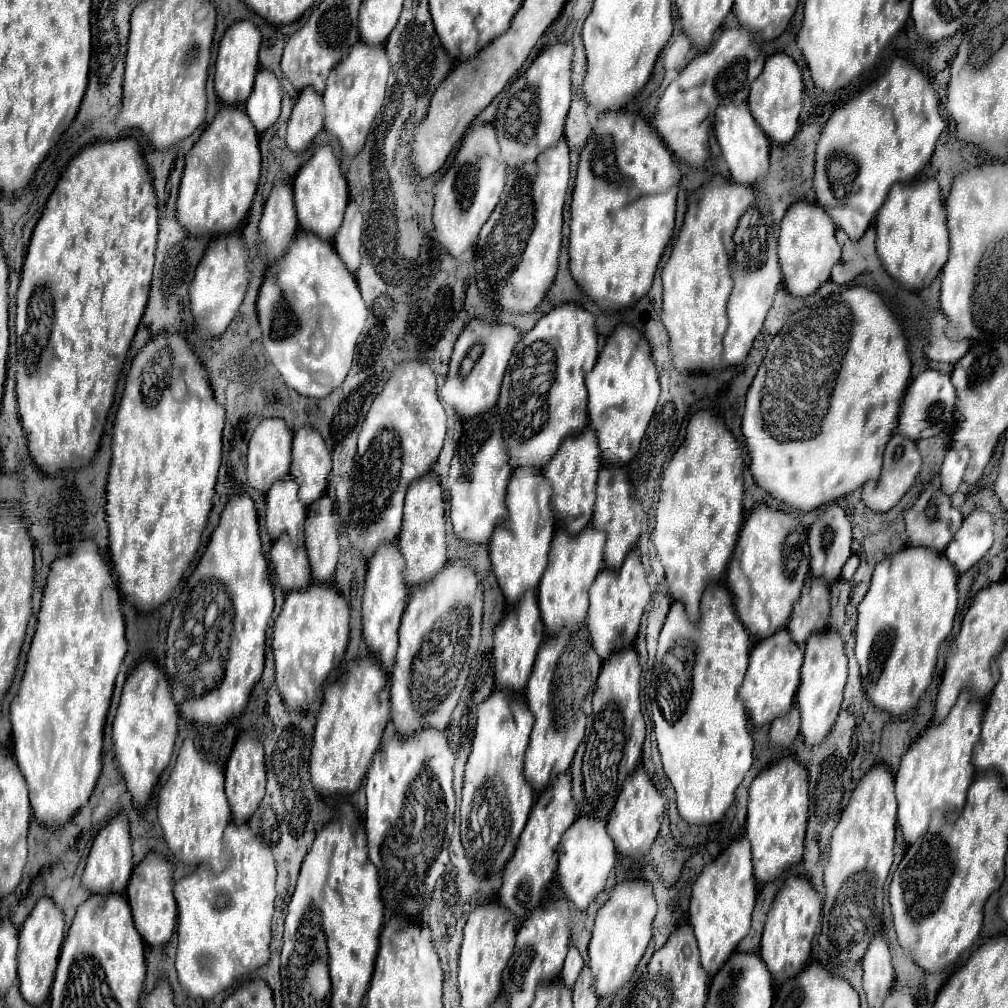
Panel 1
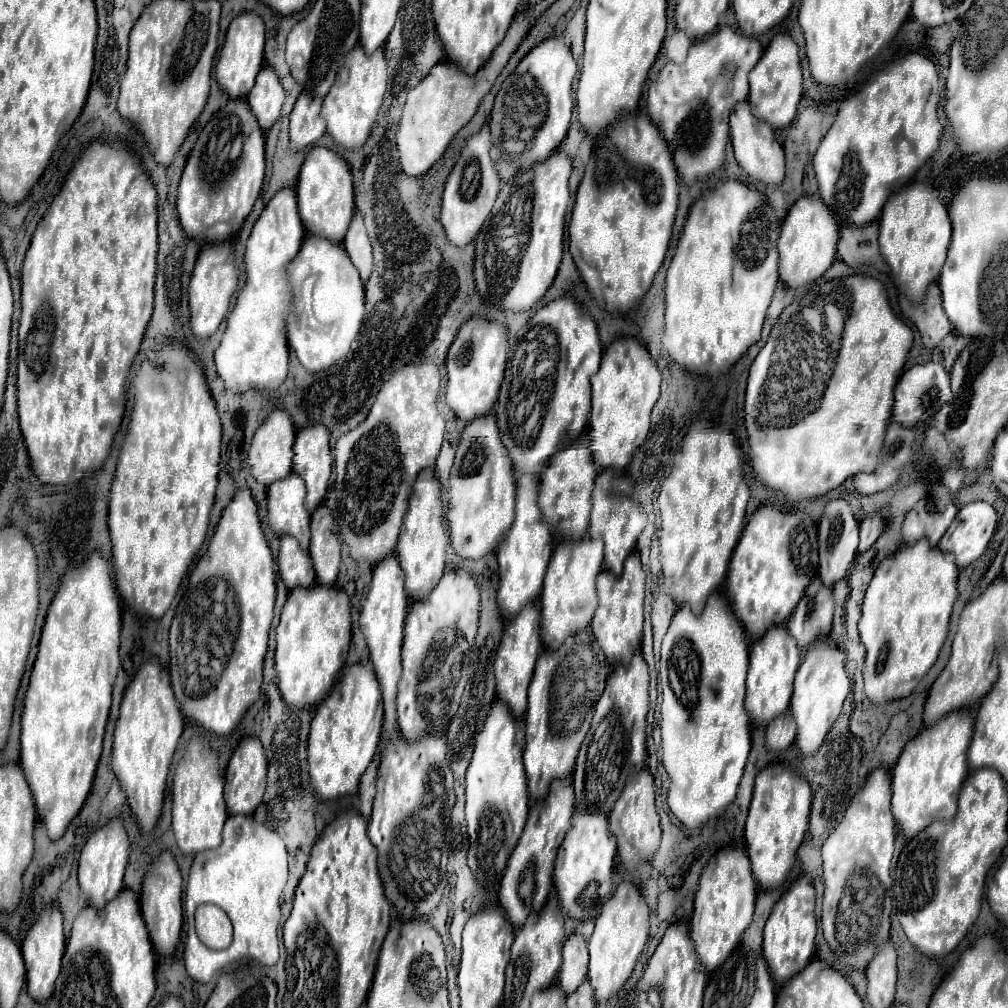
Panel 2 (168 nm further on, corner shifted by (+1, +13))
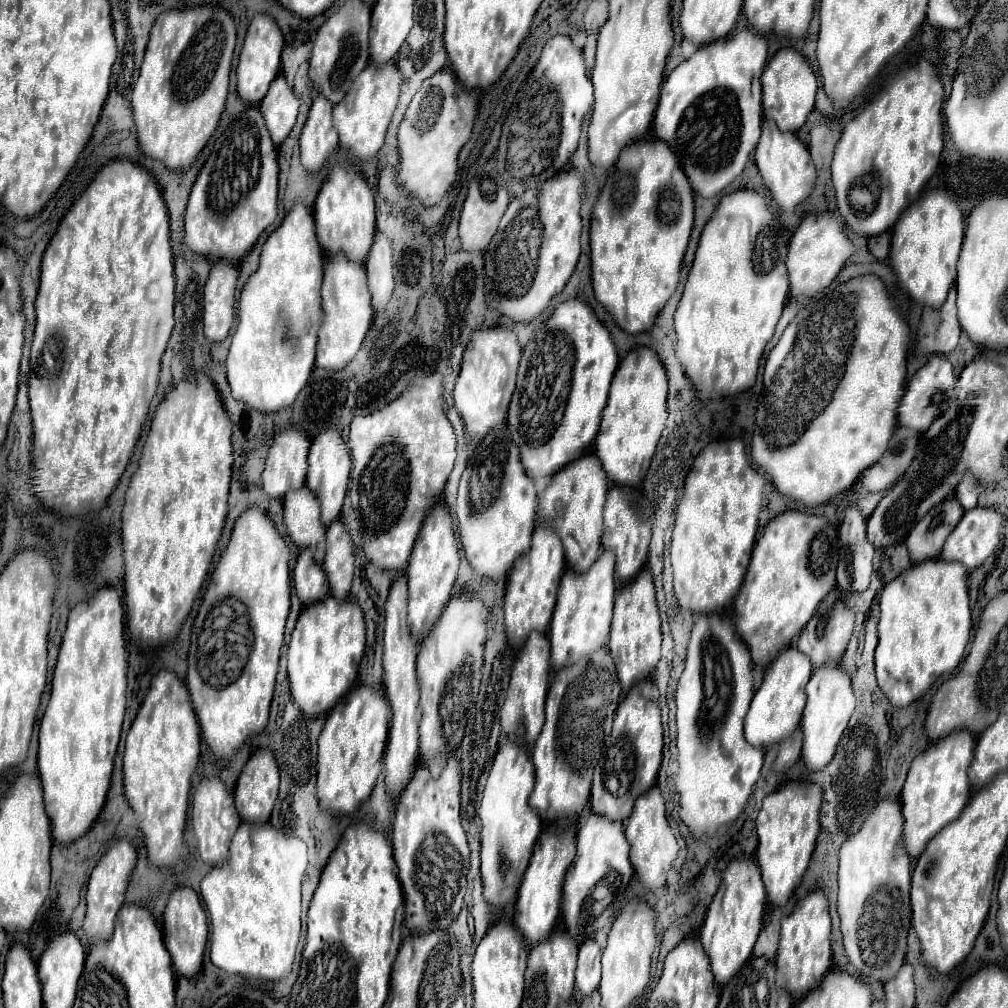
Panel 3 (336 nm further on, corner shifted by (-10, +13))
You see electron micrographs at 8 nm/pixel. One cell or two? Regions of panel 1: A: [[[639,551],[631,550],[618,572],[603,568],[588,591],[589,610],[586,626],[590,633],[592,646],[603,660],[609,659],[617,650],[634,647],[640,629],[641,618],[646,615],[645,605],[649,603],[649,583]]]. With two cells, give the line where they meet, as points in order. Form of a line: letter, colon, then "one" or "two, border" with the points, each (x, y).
A: one

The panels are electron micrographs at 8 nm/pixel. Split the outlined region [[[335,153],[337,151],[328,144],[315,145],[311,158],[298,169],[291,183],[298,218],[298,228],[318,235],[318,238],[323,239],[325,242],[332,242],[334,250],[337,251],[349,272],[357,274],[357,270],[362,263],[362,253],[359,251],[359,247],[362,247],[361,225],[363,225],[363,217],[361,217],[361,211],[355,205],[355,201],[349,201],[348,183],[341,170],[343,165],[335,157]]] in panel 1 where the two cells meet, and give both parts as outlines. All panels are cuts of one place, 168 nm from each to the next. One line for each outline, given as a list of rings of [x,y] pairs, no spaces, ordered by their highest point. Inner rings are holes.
[[[328,144],[315,145],[311,158],[298,169],[291,183],[298,228],[318,235],[325,242],[334,241],[349,203],[348,183],[341,170],[343,165],[335,153],[337,151]]]
[[[349,201],[332,245],[351,274],[357,274],[362,263],[362,253],[359,251],[359,247],[362,247],[361,225],[363,225],[361,211],[355,205],[355,201]]]

